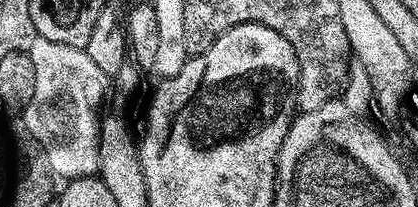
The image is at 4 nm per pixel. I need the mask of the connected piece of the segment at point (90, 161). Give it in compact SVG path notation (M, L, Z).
M36 36L33 47L29 51L31 62L33 63L33 91L31 97L24 105L21 114L21 124L29 130L31 138L41 146L45 159L49 163L52 174L59 179L70 179L72 177L93 177L99 173L99 136L101 114L99 108L103 105L103 96L107 93L107 85L109 89L109 77L101 71L101 67L97 67L97 63L93 63L93 59L89 59L86 49L78 49L77 47L69 47L65 43L53 43L49 39Z

